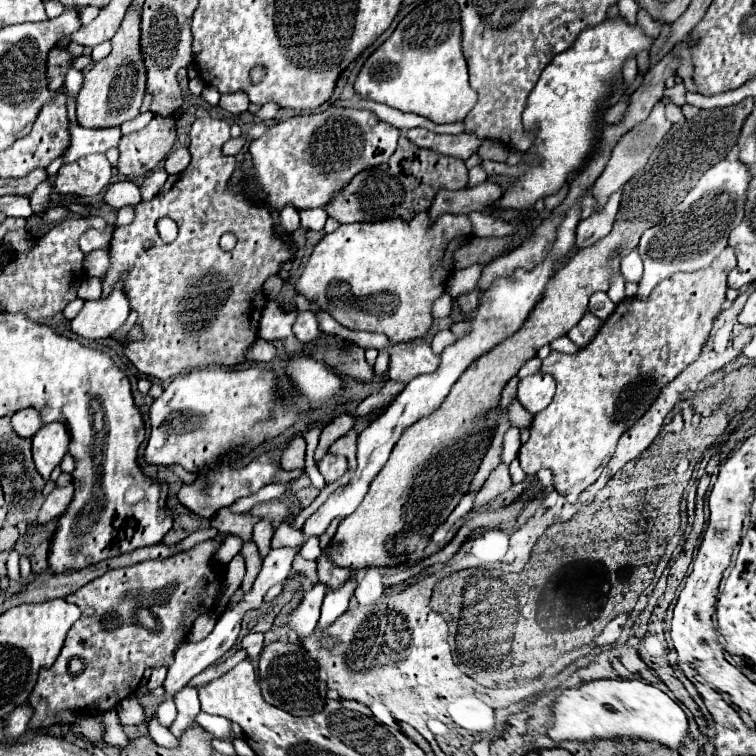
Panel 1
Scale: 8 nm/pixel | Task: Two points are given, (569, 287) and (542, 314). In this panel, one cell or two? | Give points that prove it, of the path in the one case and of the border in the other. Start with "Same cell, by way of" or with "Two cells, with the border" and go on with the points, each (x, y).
Same cell, by way of (553, 314)

